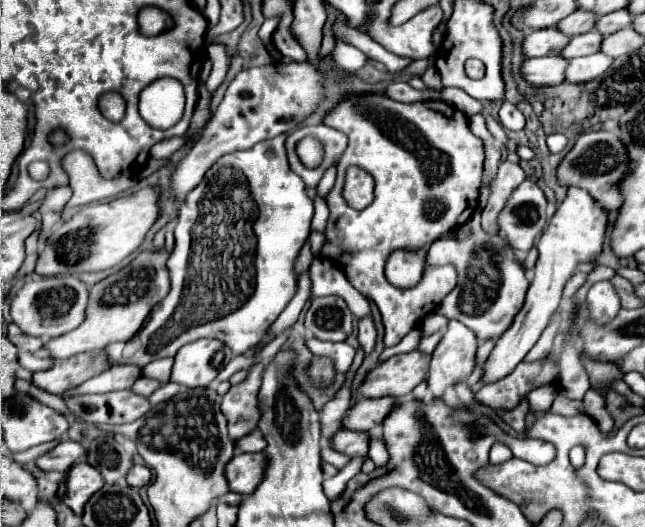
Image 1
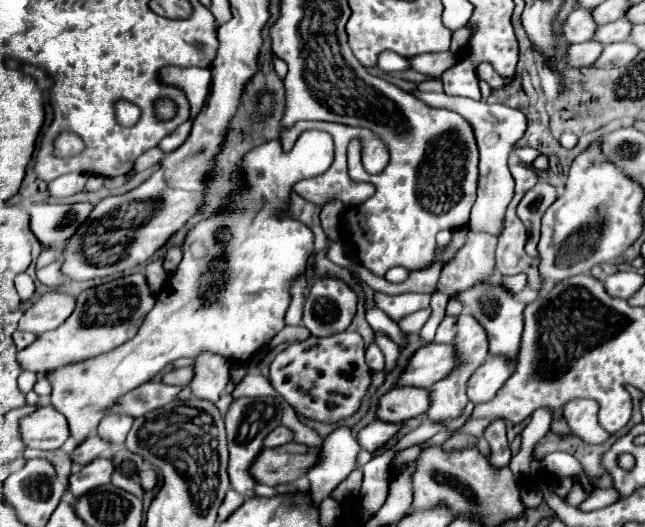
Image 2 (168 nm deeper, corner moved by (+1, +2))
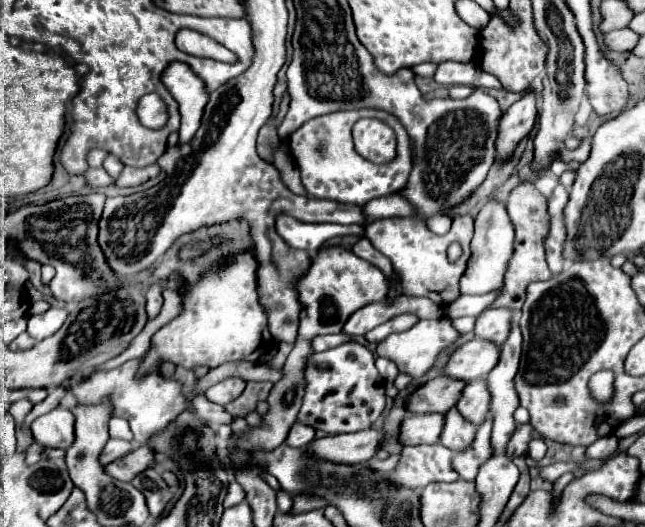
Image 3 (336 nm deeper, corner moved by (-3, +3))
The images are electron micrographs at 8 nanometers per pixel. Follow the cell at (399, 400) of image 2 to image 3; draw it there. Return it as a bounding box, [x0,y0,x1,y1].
[408,375,466,413]

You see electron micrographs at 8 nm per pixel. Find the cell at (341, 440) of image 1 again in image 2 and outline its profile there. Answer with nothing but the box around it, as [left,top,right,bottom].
[356,420,398,452]

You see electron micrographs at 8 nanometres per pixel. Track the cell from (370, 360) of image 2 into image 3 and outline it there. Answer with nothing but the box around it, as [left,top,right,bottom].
[376,357,398,381]

